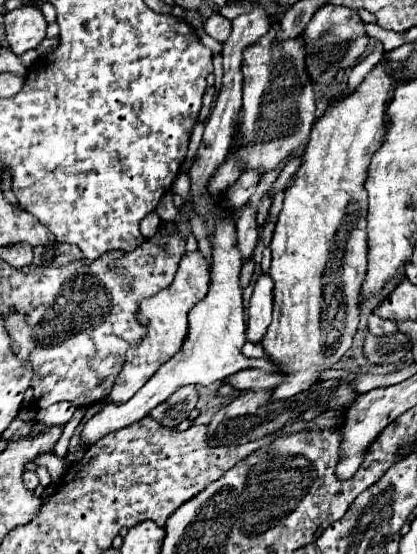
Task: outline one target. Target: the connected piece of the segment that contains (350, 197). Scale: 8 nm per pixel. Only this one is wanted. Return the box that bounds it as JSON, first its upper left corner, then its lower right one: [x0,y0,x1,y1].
[262,52,396,400]

